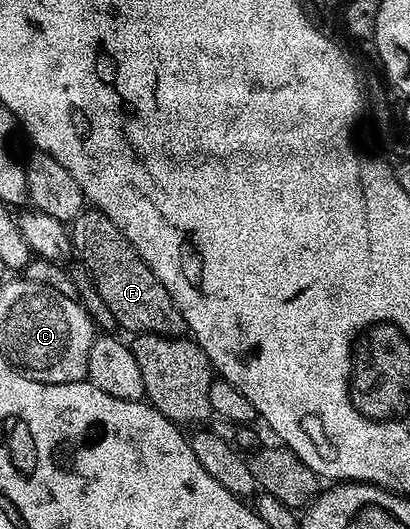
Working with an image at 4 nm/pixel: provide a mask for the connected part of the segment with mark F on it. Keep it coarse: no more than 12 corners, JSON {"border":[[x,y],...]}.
{"border":[[96,210],[71,221],[78,256],[129,334],[186,335],[131,242]]}

